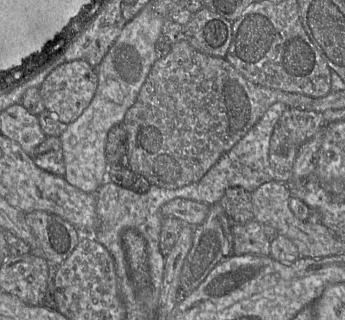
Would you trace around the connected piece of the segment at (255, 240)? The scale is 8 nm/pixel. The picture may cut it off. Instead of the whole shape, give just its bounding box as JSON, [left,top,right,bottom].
[232,219,271,256]

